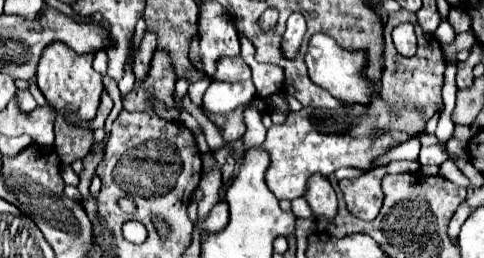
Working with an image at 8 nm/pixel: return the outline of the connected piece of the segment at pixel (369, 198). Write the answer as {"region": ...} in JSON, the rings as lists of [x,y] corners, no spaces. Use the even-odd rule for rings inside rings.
{"region":[[[390,162],[384,168],[374,168],[370,172],[366,172],[360,178],[354,180],[342,180],[340,182],[340,190],[344,194],[344,202],[346,208],[362,220],[374,220],[382,208],[382,200],[384,200],[384,192],[382,192],[382,178],[384,174],[390,172],[404,172],[404,170],[412,170],[418,172],[420,166],[416,166],[416,162]]]}

